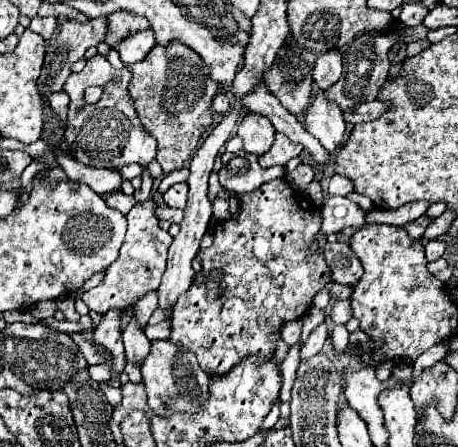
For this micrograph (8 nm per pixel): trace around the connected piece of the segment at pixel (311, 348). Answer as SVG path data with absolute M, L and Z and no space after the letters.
M322 324L322 326L318 326L318 328L310 334L310 338L306 340L306 344L302 346L302 350L300 350L300 364L304 364L306 360L310 360L312 356L320 354L326 338L328 338L328 328L326 328L326 324Z

